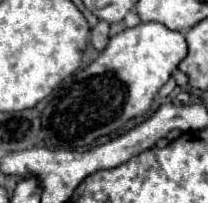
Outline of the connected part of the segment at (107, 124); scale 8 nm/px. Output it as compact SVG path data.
M142 22L118 32L110 38L98 60L74 74L70 86L68 80L64 80L54 92L42 112L42 142L48 148L90 146L98 138L122 128L128 120L142 116L158 90L186 58L186 52L184 34L170 30L160 22Z

